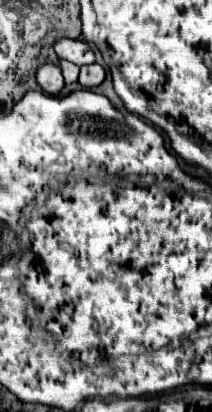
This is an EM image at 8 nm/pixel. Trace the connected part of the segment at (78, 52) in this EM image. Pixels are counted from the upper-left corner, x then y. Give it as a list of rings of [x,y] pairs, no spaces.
[[[67,37],[59,39],[55,43],[55,53],[59,55],[59,59],[67,59],[79,67],[95,63],[95,53],[85,41],[79,41],[79,39],[67,39]]]

